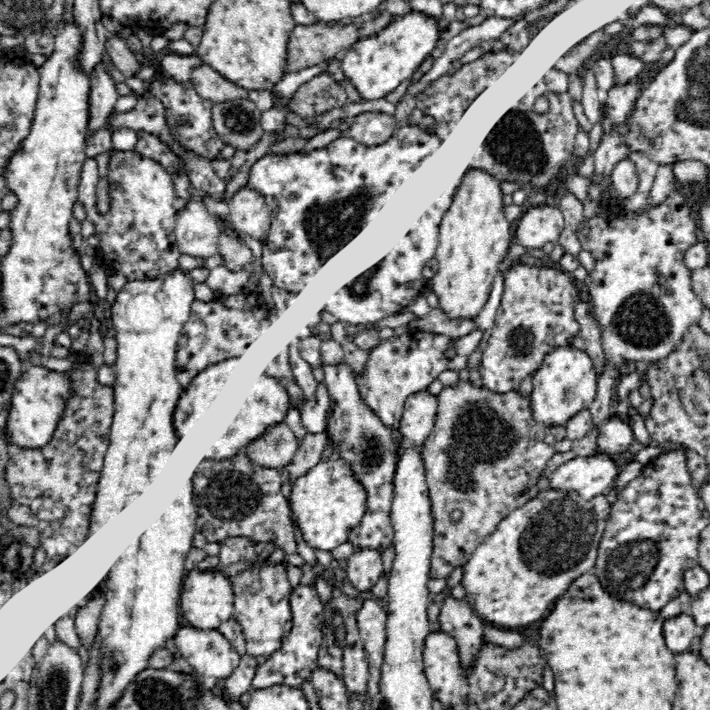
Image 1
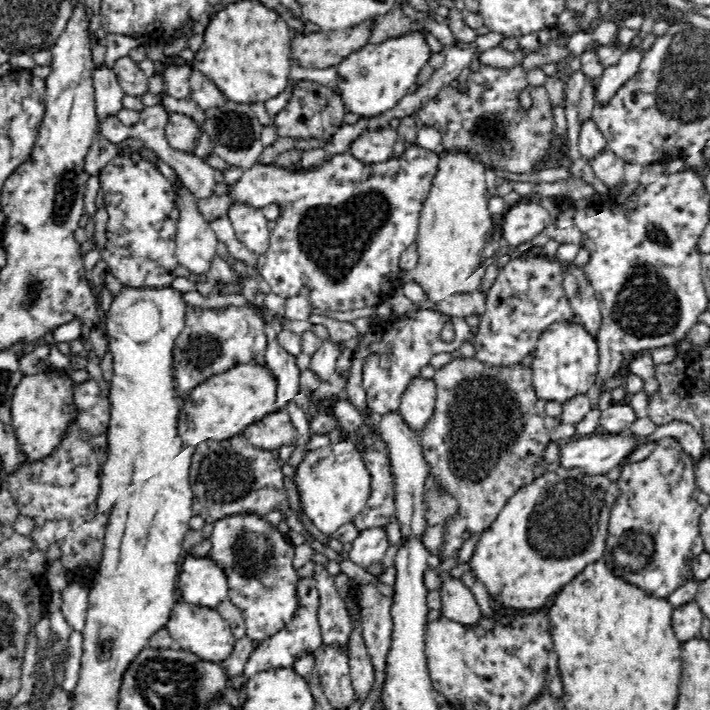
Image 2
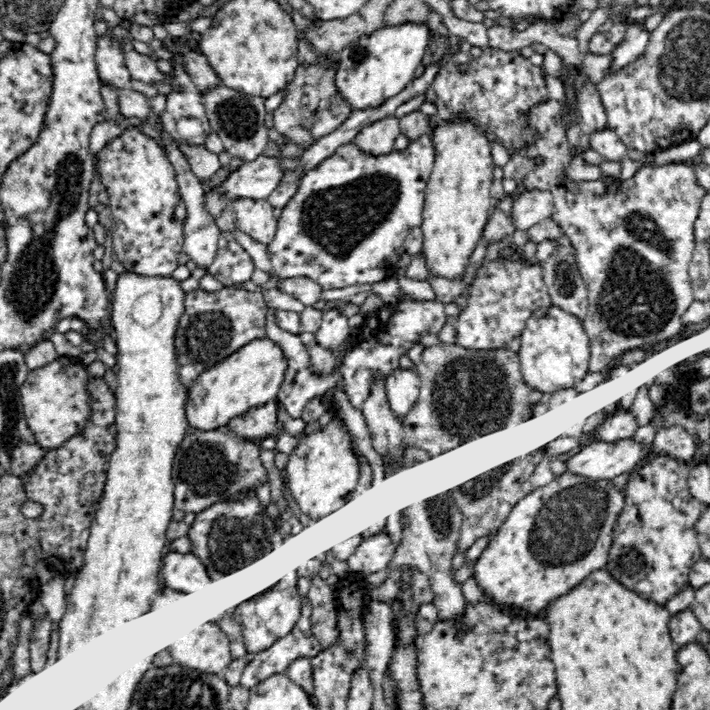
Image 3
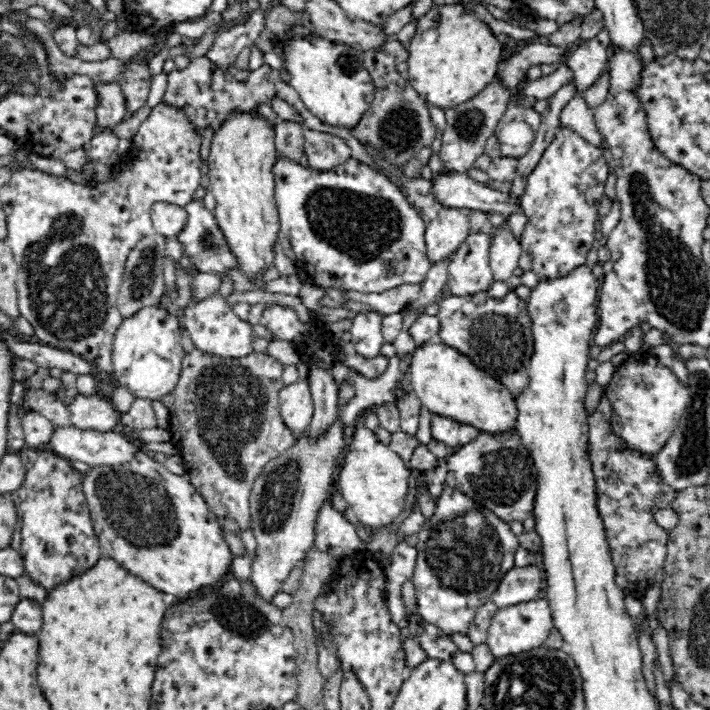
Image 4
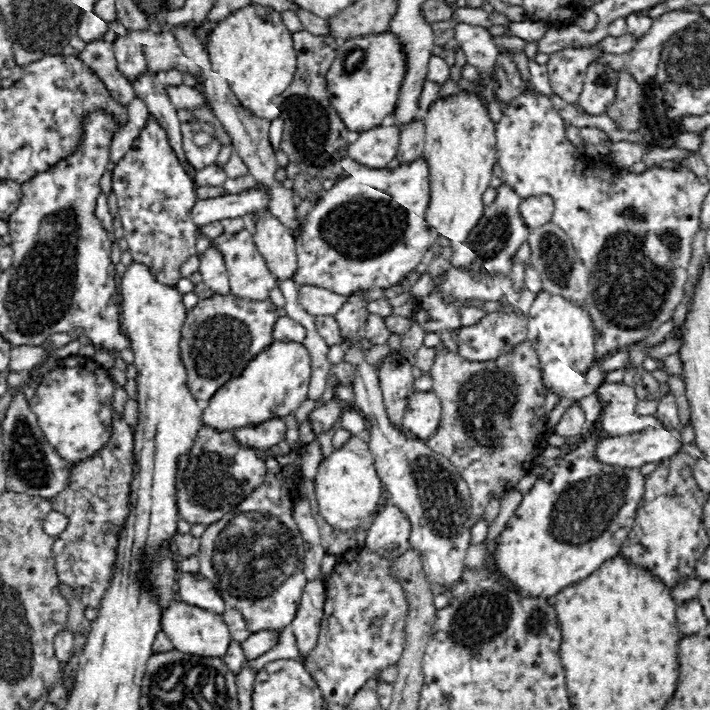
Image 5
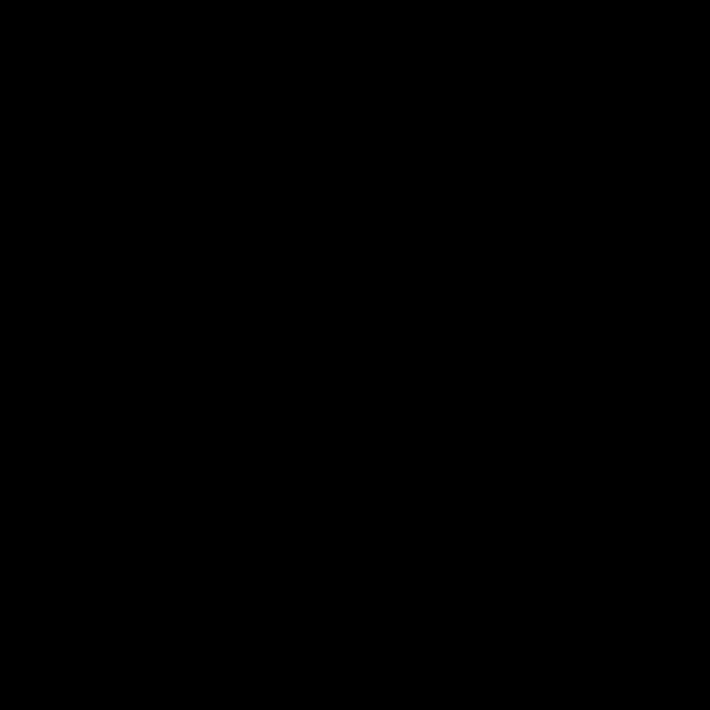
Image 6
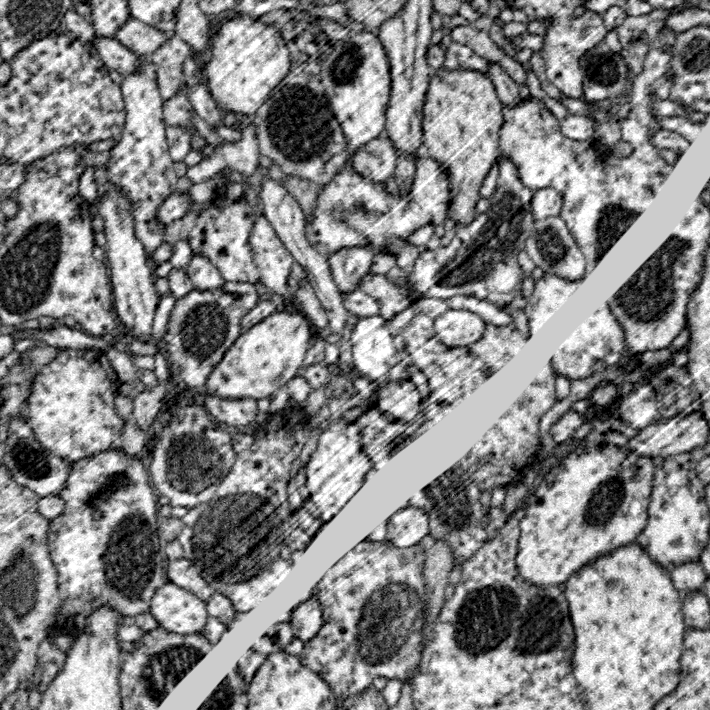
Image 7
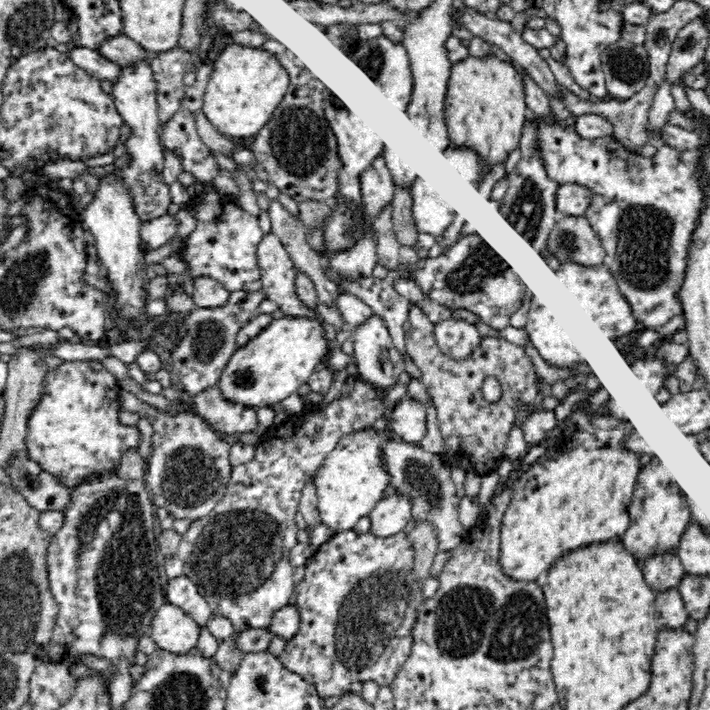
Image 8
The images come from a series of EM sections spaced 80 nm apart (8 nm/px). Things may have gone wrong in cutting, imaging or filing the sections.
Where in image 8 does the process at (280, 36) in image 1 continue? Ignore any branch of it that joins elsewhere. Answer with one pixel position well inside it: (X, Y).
(248, 85)

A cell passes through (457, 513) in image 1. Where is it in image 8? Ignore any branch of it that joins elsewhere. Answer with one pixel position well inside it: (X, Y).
(476, 435)

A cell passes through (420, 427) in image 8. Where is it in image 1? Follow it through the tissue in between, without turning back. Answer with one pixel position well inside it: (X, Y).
(419, 417)

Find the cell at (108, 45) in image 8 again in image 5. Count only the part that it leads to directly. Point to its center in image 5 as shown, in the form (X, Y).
(161, 56)

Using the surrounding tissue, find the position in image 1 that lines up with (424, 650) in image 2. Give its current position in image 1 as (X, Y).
(421, 661)

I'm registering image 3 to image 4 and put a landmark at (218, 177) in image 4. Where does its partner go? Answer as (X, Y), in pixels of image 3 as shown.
(485, 166)

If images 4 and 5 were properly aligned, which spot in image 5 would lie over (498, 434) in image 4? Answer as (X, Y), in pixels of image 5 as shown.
(219, 440)

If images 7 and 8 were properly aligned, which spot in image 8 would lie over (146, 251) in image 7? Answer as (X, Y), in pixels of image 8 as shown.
(144, 266)

